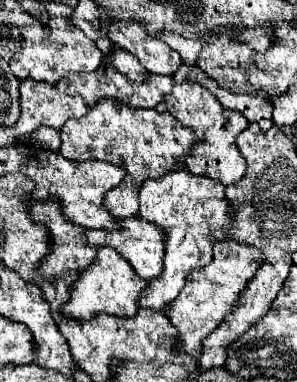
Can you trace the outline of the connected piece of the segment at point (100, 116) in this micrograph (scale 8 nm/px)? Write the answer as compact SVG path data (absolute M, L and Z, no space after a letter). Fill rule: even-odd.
M104 98L96 102L96 106L86 116L72 118L70 122L66 122L66 126L60 130L60 136L62 136L60 154L64 158L76 160L76 162L84 162L88 158L106 160L126 170L126 178L122 180L122 184L110 190L110 194L106 194L106 206L118 218L134 218L138 214L138 190L142 183L148 178L162 178L170 170L182 170L182 158L192 154L192 148L196 142L194 130L188 126L182 126L172 114L166 114L166 112L160 114L156 110L134 110L126 106L124 102L118 102L112 98Z

